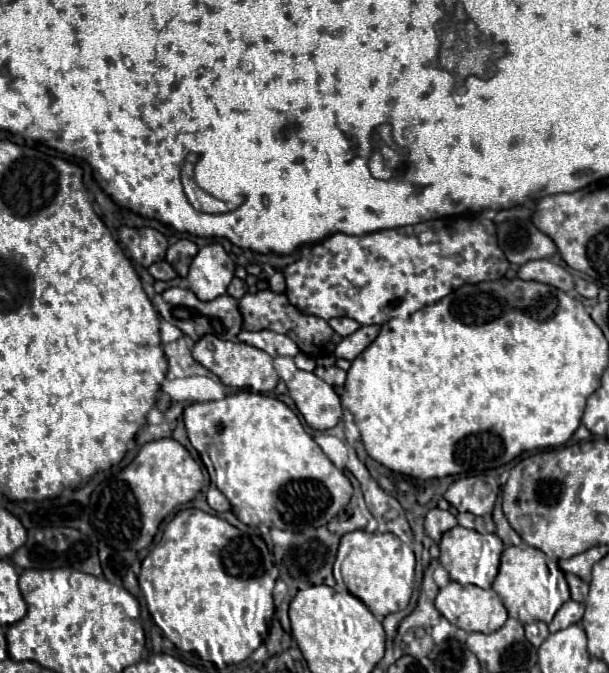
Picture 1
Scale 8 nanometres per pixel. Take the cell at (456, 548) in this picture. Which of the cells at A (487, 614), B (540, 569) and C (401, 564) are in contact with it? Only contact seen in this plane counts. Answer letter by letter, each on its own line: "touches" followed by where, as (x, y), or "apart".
A: touches (471, 583)
B: touches (498, 566)
C: apart

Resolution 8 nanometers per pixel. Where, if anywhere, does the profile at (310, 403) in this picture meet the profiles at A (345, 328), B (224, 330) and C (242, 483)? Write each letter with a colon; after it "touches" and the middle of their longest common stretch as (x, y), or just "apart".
A: apart
B: apart
C: touches (302, 421)

